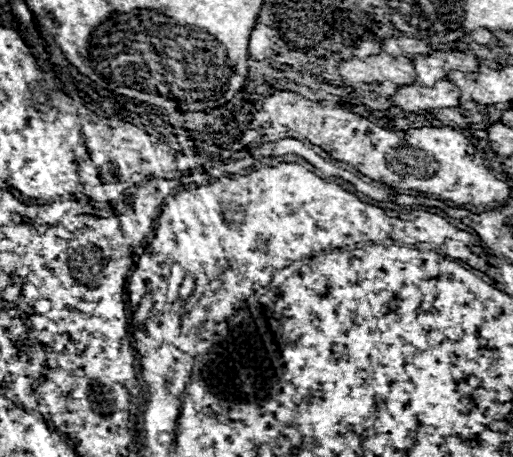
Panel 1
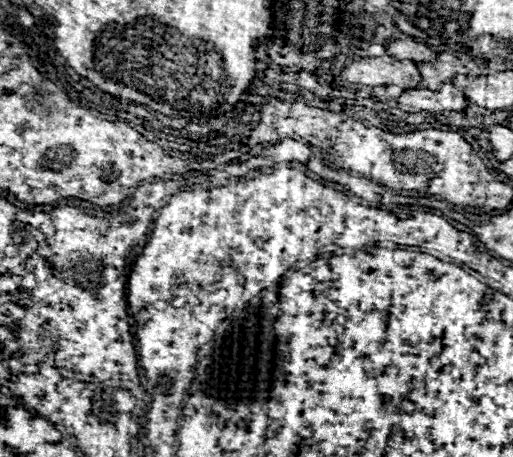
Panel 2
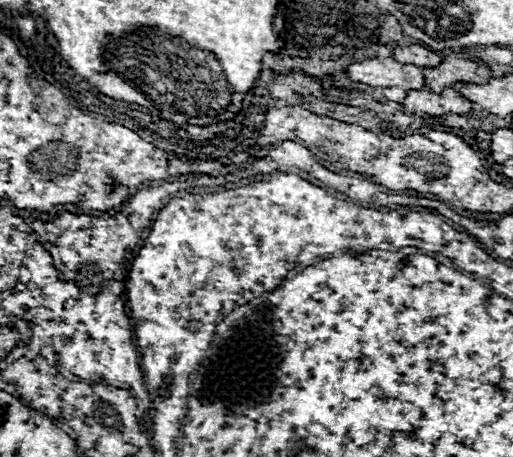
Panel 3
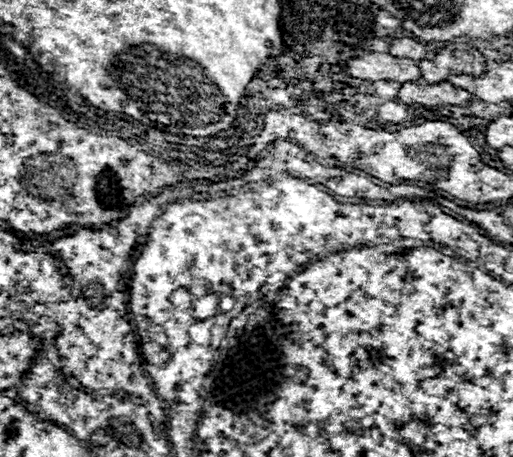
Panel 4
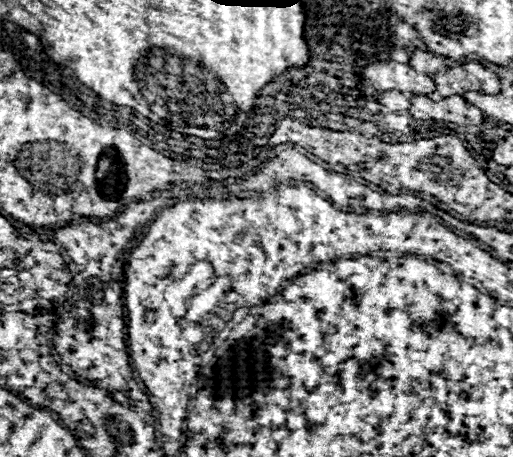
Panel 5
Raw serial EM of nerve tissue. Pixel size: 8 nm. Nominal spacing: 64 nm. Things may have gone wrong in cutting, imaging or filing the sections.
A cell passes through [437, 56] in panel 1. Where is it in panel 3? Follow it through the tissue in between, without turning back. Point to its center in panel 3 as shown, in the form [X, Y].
[458, 68]

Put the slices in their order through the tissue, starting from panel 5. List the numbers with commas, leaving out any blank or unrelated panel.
5, 4, 3, 2, 1

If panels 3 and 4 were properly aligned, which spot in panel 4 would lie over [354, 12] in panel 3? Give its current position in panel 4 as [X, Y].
[340, 6]

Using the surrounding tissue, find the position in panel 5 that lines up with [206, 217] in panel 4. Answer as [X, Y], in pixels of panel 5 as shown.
[207, 214]

